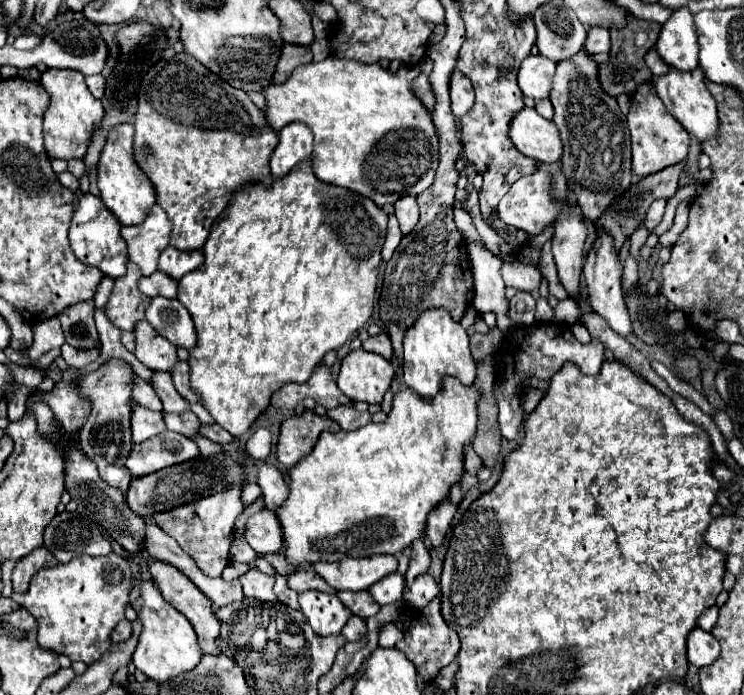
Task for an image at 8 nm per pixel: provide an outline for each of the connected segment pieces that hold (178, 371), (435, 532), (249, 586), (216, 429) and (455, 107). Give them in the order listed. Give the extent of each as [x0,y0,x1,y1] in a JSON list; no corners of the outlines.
[[169,361,199,403],[425,497,457,547],[239,569,275,601],[199,423,233,445],[449,71,475,119]]

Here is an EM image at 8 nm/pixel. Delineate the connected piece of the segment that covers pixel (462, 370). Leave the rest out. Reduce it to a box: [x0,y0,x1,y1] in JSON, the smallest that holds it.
[403,309,475,399]

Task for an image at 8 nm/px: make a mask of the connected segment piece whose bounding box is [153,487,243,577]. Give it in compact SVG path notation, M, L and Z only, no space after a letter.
M231 487L217 495L157 513L153 515L153 519L167 535L171 535L181 545L181 549L197 563L197 567L205 575L221 577L221 571L229 563L233 523L235 523L235 517L243 511L243 503L239 497L241 497L241 487Z

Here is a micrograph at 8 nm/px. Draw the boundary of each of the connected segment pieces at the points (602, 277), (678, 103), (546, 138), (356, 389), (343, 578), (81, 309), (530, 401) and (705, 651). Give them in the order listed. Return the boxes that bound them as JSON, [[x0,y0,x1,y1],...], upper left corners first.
[[583,235,633,337],[653,69,719,143],[509,107,561,163],[337,349,395,405],[313,555,397,591],[57,301,99,349],[523,389,543,415],[687,627,721,667]]

